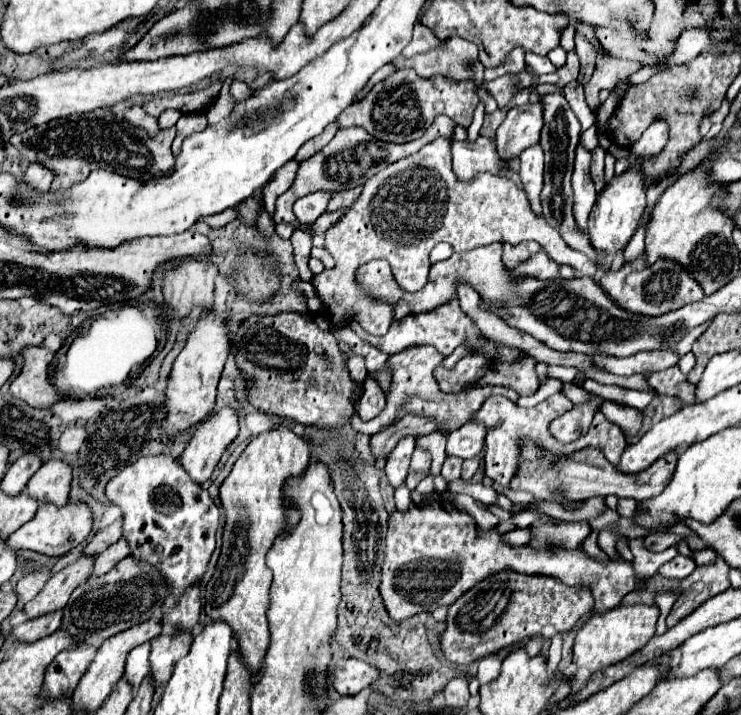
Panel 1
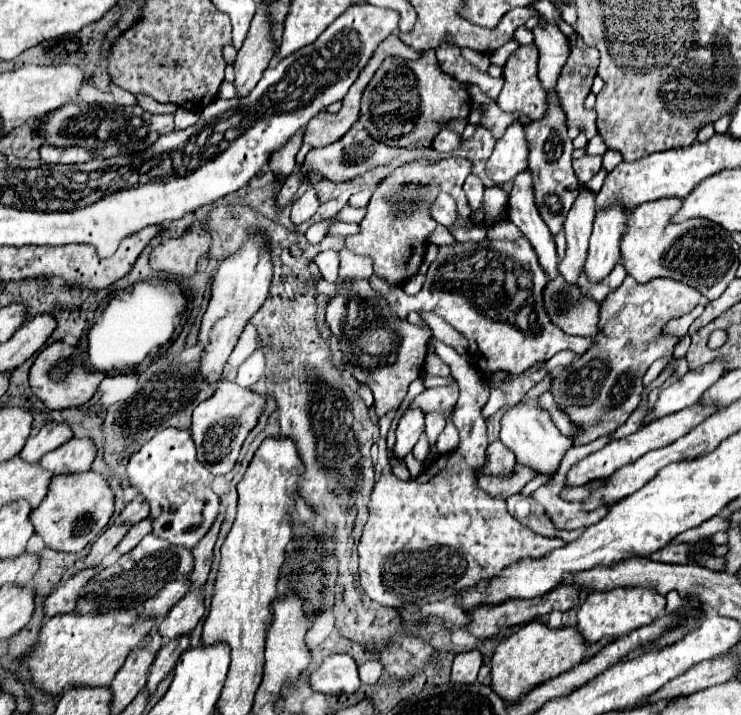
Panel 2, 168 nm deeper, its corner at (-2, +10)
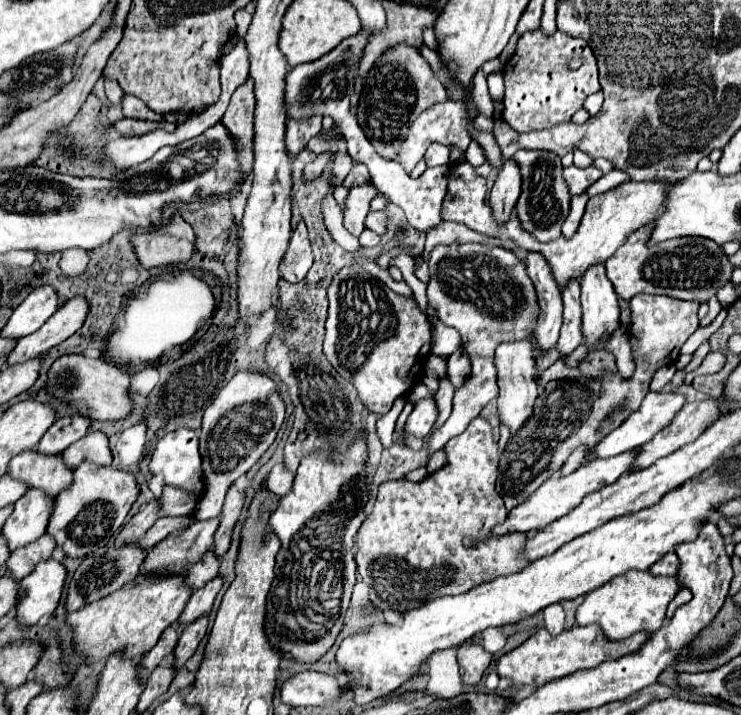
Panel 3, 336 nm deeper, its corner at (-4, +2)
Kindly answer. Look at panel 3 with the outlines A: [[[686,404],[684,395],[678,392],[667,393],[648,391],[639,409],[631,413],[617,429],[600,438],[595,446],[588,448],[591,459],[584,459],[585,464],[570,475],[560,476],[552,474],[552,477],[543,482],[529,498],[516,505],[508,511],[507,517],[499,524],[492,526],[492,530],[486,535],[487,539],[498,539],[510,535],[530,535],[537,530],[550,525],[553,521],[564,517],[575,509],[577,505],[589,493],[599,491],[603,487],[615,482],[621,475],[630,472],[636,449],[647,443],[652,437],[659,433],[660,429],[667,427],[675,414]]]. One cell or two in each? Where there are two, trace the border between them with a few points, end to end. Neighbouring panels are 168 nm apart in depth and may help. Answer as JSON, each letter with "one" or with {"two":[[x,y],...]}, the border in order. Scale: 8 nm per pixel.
{"A":{"two":[[635,450],[631,449],[601,459],[592,459],[585,463]]}}

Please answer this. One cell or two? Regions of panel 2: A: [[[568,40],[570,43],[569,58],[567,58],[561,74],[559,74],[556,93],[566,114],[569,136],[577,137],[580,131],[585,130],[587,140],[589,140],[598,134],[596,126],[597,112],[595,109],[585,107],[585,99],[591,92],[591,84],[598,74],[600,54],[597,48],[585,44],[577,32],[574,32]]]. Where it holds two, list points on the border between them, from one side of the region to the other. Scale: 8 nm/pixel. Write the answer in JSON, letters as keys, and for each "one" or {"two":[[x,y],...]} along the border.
{"A":"one"}

